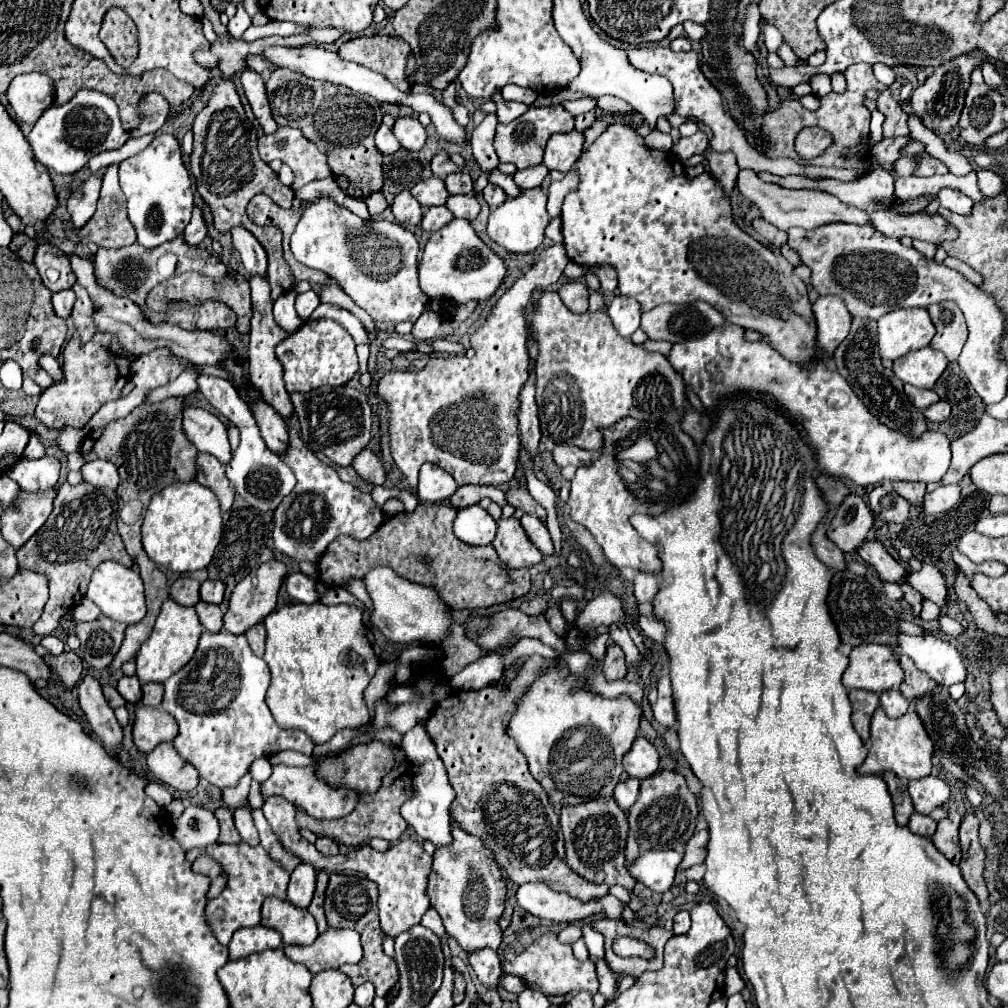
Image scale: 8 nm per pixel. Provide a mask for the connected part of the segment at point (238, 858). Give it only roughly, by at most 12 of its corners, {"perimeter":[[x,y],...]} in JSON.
{"perimeter":[[214,843],[230,877],[206,917],[220,945],[256,927],[268,895],[286,899],[290,873],[262,845]]}

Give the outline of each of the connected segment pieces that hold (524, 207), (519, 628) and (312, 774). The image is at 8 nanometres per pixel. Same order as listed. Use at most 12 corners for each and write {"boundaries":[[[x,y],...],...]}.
{"boundaries":[[[540,187],[496,207],[488,235],[532,253],[550,223]],[[502,609],[488,623],[468,621],[468,637],[484,649],[514,645],[522,637],[540,639],[564,651],[544,615]],[[274,765],[262,799],[282,797],[316,819],[354,811],[360,793],[332,787],[314,765]]]}

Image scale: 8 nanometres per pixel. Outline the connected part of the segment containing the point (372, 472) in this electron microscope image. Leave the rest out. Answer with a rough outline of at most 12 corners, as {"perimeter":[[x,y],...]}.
{"perimeter":[[370,447],[352,467],[368,483],[382,485],[386,469]]}

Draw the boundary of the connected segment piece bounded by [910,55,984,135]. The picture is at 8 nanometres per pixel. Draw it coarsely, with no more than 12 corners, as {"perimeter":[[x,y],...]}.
{"perimeter":[[982,57],[940,65],[912,93],[912,109],[938,135],[958,125]]}

